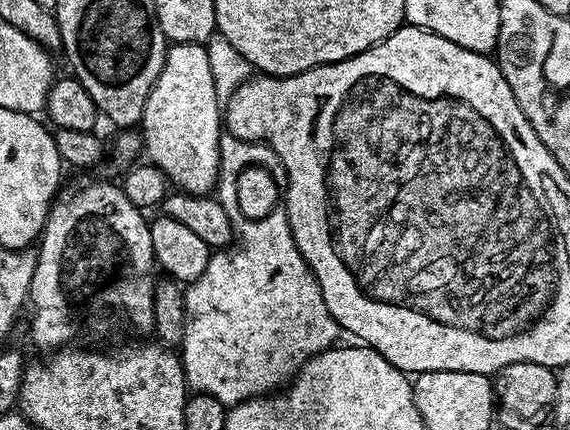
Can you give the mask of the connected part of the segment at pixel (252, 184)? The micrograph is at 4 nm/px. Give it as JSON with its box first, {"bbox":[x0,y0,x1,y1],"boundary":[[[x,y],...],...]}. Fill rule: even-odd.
{"bbox":[179,133,338,408],"boundary":[[[222,133],[221,173],[215,190],[239,241],[232,249],[221,248],[210,253],[203,276],[184,287],[185,338],[179,347],[179,357],[185,365],[188,389],[215,396],[226,408],[284,387],[308,358],[330,349],[338,341],[337,322],[327,312],[319,284],[291,236],[284,209],[278,208],[279,194],[273,189],[284,185],[285,169],[270,146],[264,142],[244,142],[234,134]],[[245,190],[265,190],[259,196],[263,208],[255,209],[254,215],[245,214]]]}

